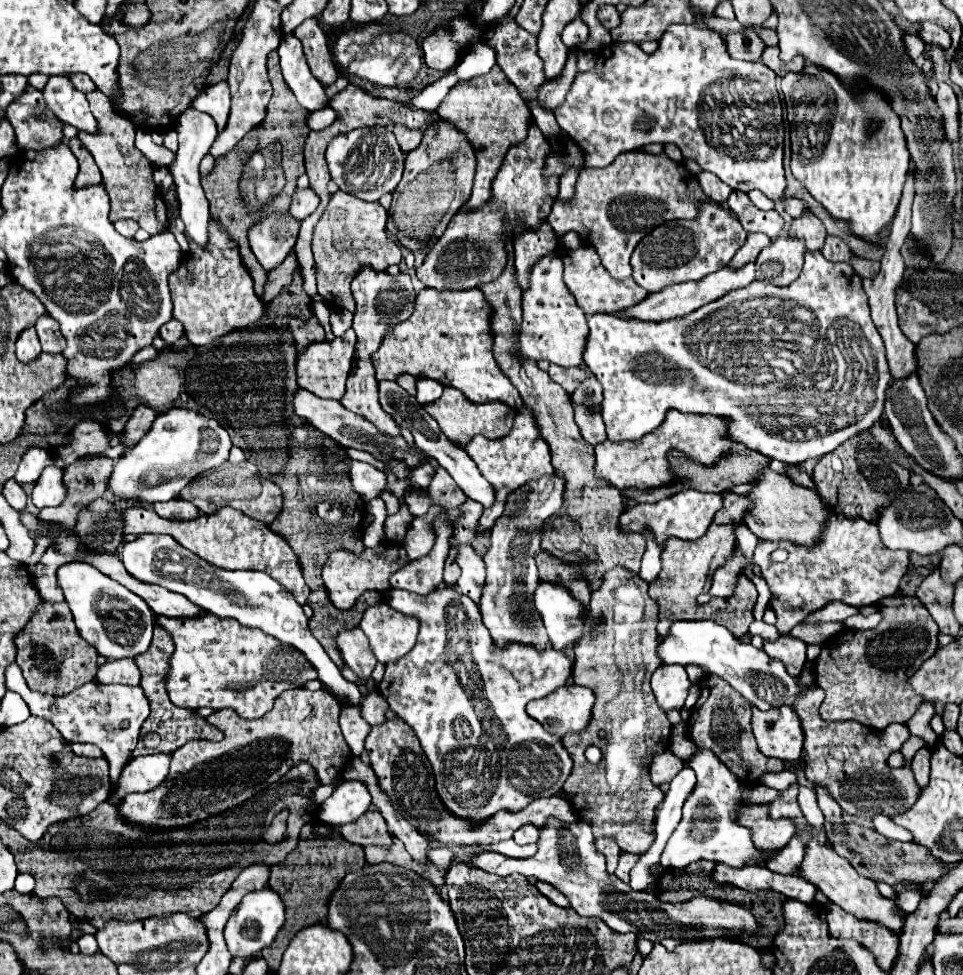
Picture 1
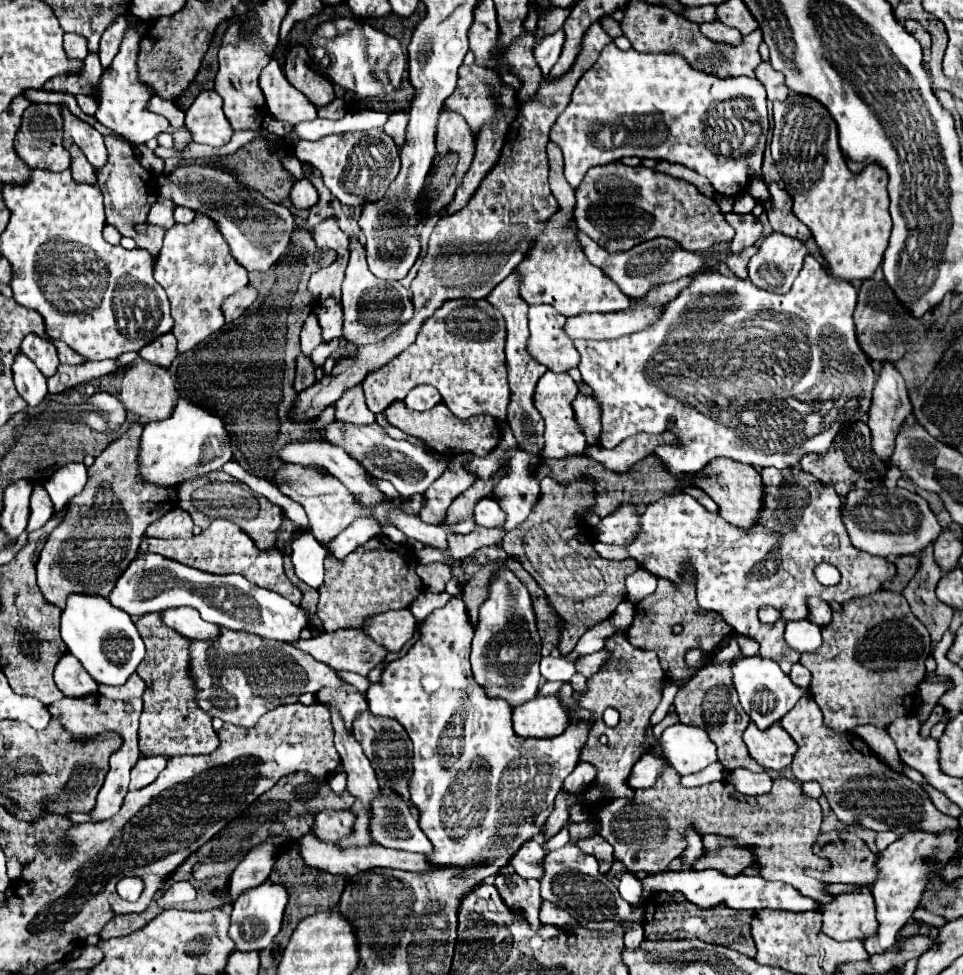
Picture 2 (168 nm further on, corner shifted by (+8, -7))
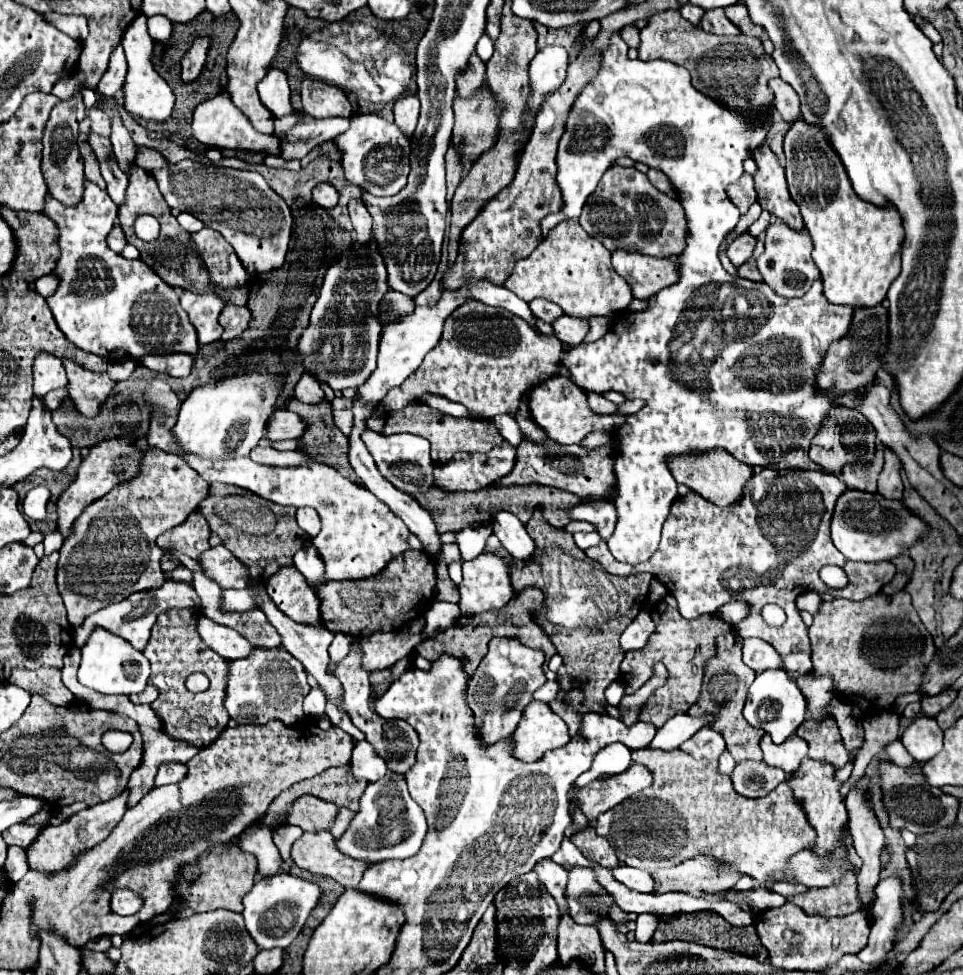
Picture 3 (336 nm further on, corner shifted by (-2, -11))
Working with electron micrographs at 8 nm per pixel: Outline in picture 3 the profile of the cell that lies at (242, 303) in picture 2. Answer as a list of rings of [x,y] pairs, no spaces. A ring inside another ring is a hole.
[[[228,304],[220,314],[220,324],[224,326],[222,340],[230,340],[230,338],[240,336],[242,330],[246,330],[248,322],[250,322],[248,306],[232,306],[232,304]]]

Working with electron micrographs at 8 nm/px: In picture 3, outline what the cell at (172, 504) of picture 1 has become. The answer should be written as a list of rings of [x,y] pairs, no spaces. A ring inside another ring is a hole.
[[[196,510],[180,526],[160,534],[158,546],[160,548],[174,548],[176,552],[196,560],[200,556],[200,552],[210,548],[208,538],[210,538],[210,528],[208,528],[204,516]]]

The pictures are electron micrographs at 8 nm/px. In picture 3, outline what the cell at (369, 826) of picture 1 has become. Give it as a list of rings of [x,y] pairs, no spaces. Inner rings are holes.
[[[302,796],[294,802],[288,812],[288,824],[300,826],[304,832],[316,830],[332,830],[338,816],[338,806],[332,802],[324,802],[320,798]]]

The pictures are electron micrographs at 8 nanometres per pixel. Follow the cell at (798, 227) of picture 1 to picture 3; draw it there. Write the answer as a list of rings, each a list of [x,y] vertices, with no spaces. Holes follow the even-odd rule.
[[[760,146],[752,158],[758,164],[758,174],[754,176],[754,186],[758,192],[758,202],[764,210],[770,214],[778,216],[782,222],[792,226],[794,230],[802,230],[802,216],[792,200],[788,188],[786,188],[786,178],[784,178],[784,168],[776,162],[776,156],[768,146]]]

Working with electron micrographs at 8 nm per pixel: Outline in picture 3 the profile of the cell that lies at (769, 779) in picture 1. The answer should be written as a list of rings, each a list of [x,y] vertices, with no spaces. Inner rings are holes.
[[[744,760],[736,764],[732,772],[732,784],[738,794],[746,798],[760,798],[770,794],[780,782],[786,780],[784,770],[770,768],[766,762],[752,762]]]

